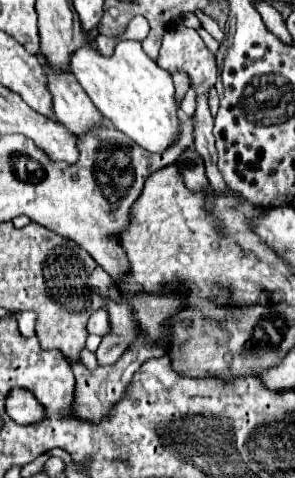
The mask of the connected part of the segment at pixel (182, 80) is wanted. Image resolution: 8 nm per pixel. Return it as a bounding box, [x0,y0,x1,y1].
[173,74,189,102]

